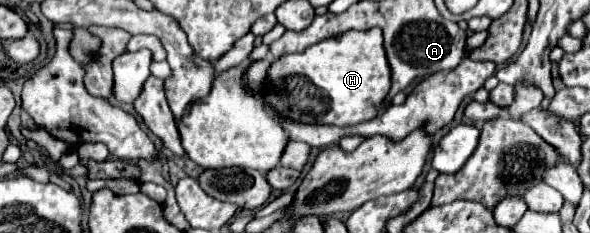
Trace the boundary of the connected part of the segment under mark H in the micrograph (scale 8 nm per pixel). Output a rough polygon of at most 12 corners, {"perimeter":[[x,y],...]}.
{"perimeter":[[381,28],[287,54],[269,104],[307,124],[375,118],[391,90]]}

